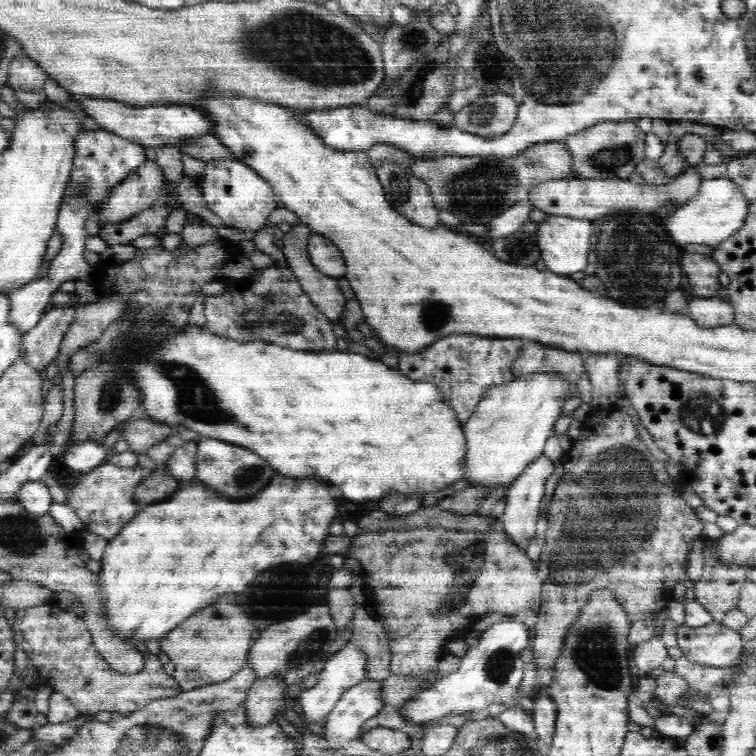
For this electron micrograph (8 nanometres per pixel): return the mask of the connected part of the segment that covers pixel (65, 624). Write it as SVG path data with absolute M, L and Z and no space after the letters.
M45 605L16 609L13 624L15 640L39 672L41 684L62 692L81 715L87 717L98 712L130 715L148 706L152 700L174 698L183 690L174 676L164 672L158 656L144 654L144 668L132 675L118 674L99 654L92 633L76 613Z

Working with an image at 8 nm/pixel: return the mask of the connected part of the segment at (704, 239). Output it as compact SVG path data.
M728 176L706 179L700 184L694 198L664 216L664 225L674 243L680 247L685 248L687 245L716 247L742 228L750 204L747 195L732 182L732 179L728 179Z

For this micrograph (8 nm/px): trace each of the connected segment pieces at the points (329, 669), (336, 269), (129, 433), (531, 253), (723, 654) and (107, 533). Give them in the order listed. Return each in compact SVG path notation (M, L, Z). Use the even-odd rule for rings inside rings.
M346 644L346 648L342 652L329 657L330 662L326 664L326 668L322 668L322 674L318 676L316 686L312 686L312 688L305 690L297 696L297 708L301 713L305 726L316 724L321 720L324 721L343 694L349 688L360 683L360 680L366 674L366 656L352 644Z
M312 233L308 244L308 254L320 272L336 278L346 274L346 261L340 249L328 241L328 238Z
M130 418L122 422L119 428L123 430L120 438L126 440L130 450L137 454L145 453L151 446L176 433L172 427L150 422L148 418Z
M517 231L500 238L492 244L492 254L514 266L535 266L541 259L540 248L537 246L537 234Z
M712 622L700 629L680 626L676 629L677 647L692 663L704 666L732 667L743 650L739 630Z
M107 462L83 475L73 476L69 481L72 486L67 496L67 503L70 504L76 516L82 520L83 531L91 532L102 538L113 539L142 509L142 506L136 505L136 501L132 498L134 498L136 486L147 475L148 471L140 465L124 468Z

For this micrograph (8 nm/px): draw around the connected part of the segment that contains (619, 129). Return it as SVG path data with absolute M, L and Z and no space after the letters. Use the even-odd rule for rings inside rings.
M603 121L576 135L568 136L565 142L572 155L572 176L579 179L626 180L636 172L636 166L646 161L645 133L632 121Z

